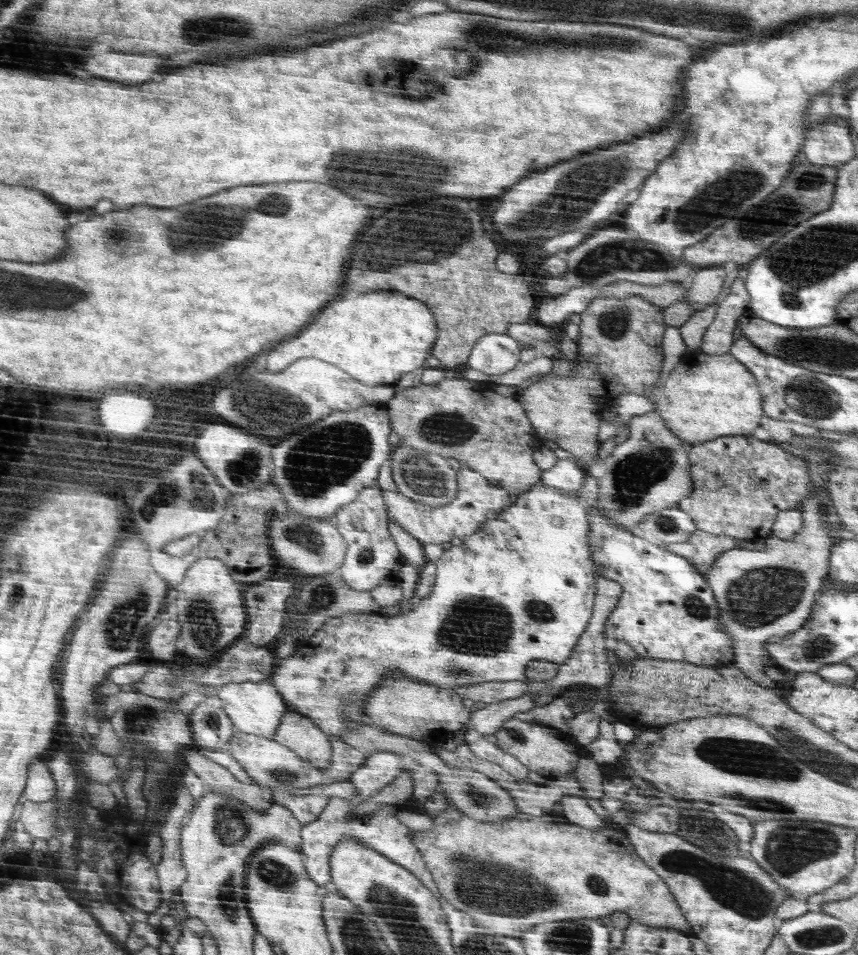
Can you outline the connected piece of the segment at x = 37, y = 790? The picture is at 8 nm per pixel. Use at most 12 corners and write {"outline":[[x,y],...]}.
{"outline":[[37,760],[28,768],[27,801],[50,802],[58,782],[49,763]]}

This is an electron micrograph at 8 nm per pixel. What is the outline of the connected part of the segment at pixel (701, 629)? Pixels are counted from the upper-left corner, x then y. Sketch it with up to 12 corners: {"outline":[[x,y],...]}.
{"outline":[[590,508],[598,573],[624,591],[611,645],[736,664],[721,607],[689,559]]}

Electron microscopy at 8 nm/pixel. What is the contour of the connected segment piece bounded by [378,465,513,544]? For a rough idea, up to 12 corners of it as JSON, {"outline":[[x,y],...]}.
{"outline":[[464,465],[458,494],[428,507],[378,488],[404,532],[423,544],[464,540],[513,504],[504,486]]}

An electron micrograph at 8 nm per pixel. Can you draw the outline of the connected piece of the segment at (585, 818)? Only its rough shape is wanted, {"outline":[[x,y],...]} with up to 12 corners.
{"outline":[[564,794],[559,804],[569,823],[591,831],[609,824],[586,796]]}

